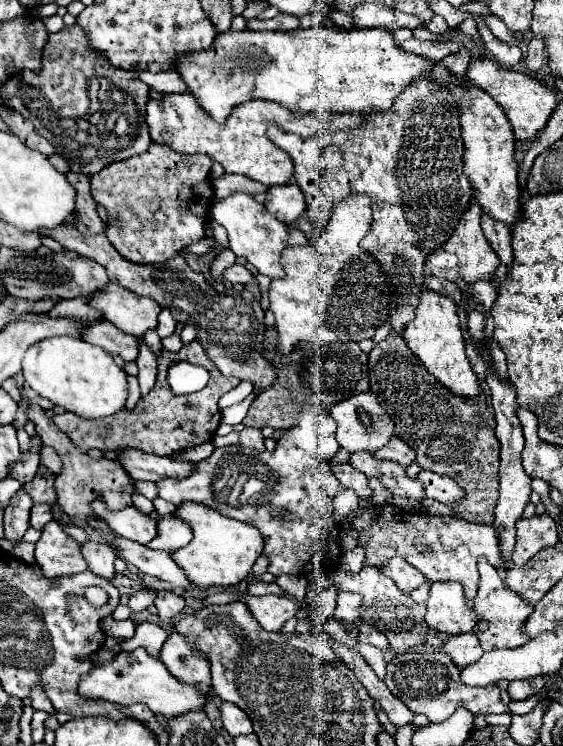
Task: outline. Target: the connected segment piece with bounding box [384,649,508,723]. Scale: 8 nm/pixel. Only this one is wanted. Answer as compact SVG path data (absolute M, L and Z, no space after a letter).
M416 649L394 655L388 661L384 683L400 701L404 701L404 705L410 711L424 713L432 723L442 723L460 707L468 709L472 715L508 713L508 707L500 701L498 685L486 685L486 687L464 685L460 681L460 669L454 665L454 661L446 653L432 649Z

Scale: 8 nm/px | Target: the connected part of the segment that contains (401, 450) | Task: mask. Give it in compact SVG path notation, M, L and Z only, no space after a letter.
M396 435L392 437L392 441L390 441L386 447L378 449L378 451L374 453L374 457L376 457L376 459L396 461L396 463L400 463L402 467L408 467L410 463L416 461L416 453L412 451L412 447L408 447L408 445L406 445L404 441L400 441Z

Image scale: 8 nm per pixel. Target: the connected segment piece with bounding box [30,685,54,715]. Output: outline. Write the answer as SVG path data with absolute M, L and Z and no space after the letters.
M34 685L32 691L30 691L30 699L32 699L32 709L40 709L40 711L46 711L46 713L54 713L54 707L48 699L48 695L44 693L44 689L40 689L40 685Z

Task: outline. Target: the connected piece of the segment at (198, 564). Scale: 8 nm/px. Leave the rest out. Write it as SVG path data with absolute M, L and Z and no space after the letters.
M184 503L176 509L176 515L182 521L188 521L194 531L194 539L172 555L192 585L198 589L234 587L252 573L252 565L264 549L264 539L256 527L224 517L200 503Z

